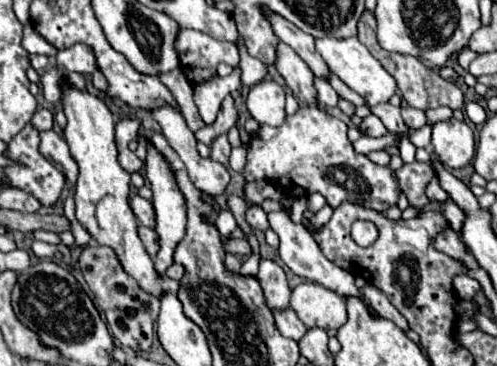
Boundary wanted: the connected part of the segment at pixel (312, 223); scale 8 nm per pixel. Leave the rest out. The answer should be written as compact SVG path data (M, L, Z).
M325 205L321 211L317 211L311 219L309 219L309 231L319 231L327 221L329 221L329 217L331 217L331 213L333 213L333 209L329 207L329 205Z

